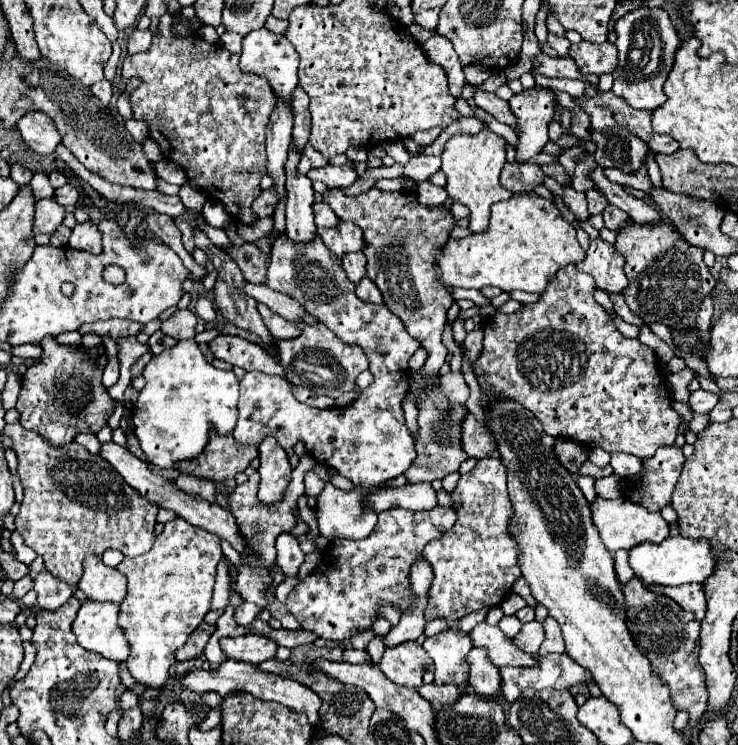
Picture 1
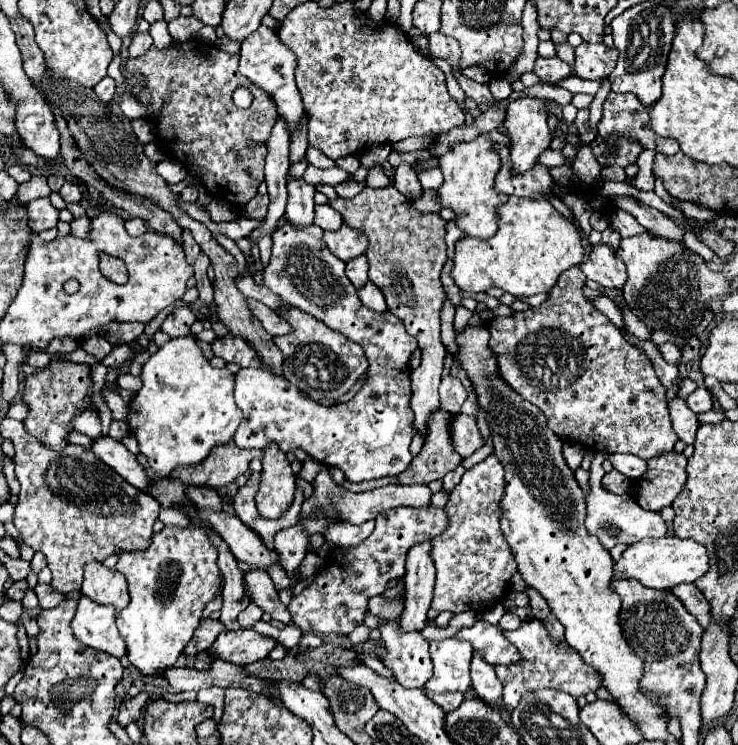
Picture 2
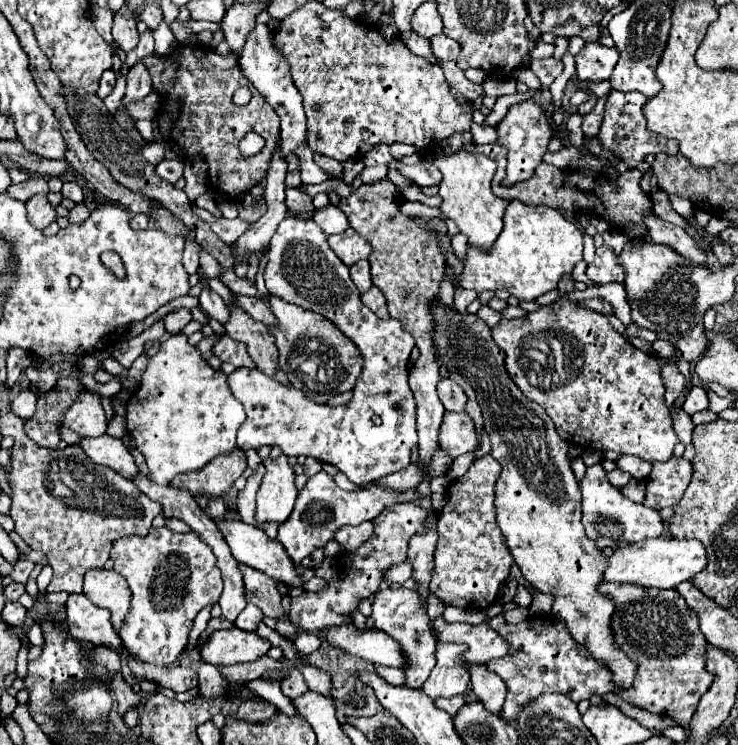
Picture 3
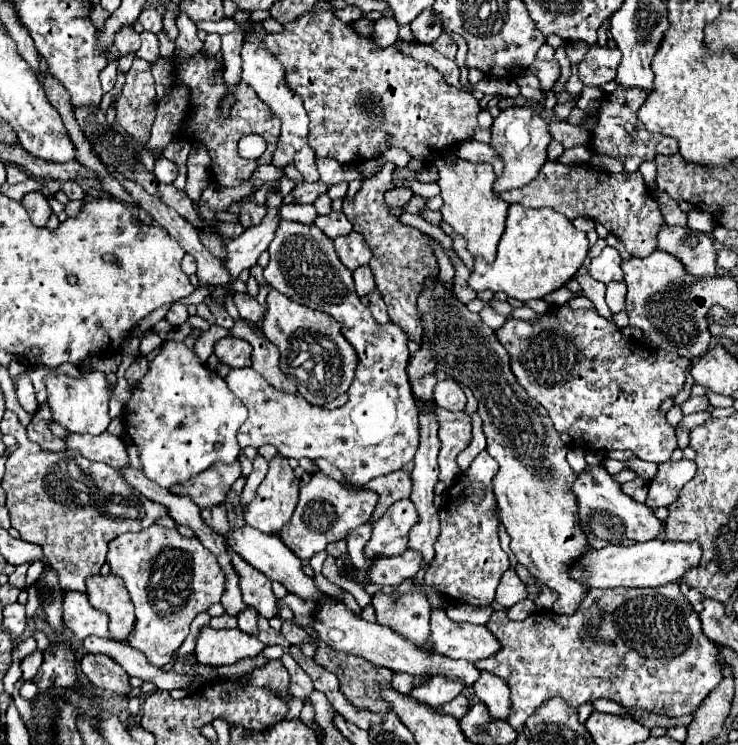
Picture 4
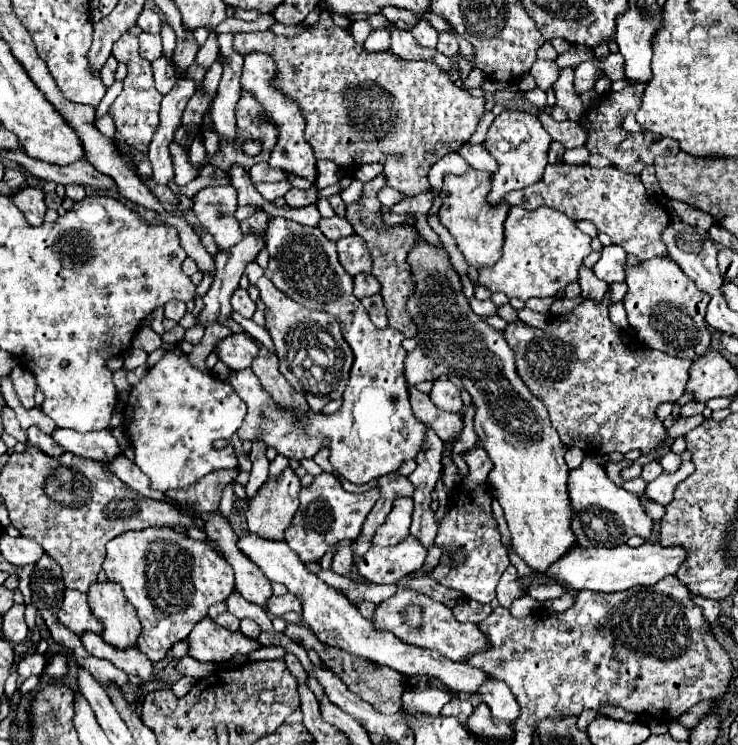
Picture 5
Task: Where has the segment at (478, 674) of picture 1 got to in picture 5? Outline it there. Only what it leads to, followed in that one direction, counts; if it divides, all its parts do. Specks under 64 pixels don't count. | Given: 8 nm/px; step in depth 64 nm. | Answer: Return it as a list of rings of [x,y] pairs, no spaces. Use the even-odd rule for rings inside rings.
[[[488,678],[484,682],[484,686],[480,688],[480,696],[488,704],[492,716],[496,720],[504,720],[510,726],[518,720],[520,706],[518,706],[514,694],[510,692],[508,684],[504,684],[500,680],[494,680],[494,678]]]

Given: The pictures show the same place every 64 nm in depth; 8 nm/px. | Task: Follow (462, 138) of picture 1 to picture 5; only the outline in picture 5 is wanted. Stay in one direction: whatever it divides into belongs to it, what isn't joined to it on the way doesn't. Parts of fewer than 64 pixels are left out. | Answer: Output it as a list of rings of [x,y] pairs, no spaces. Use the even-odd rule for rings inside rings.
[[[470,170],[462,176],[446,176],[444,188],[440,192],[442,206],[438,212],[440,222],[448,228],[448,232],[454,236],[458,250],[464,254],[466,262],[474,268],[492,266],[496,260],[500,260],[502,244],[504,244],[504,220],[510,210],[510,204],[490,206],[486,202],[486,194],[490,186],[490,172],[478,172]]]

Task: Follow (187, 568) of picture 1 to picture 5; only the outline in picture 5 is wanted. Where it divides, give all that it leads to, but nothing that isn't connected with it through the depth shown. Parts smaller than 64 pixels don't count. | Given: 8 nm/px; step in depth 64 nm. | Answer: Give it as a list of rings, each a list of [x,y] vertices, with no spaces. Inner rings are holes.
[[[144,528],[124,532],[106,544],[104,572],[118,582],[124,596],[136,608],[142,624],[138,650],[152,662],[166,656],[174,642],[184,640],[190,630],[208,616],[208,608],[222,602],[234,590],[234,572],[224,556],[208,542],[196,542],[172,528]]]

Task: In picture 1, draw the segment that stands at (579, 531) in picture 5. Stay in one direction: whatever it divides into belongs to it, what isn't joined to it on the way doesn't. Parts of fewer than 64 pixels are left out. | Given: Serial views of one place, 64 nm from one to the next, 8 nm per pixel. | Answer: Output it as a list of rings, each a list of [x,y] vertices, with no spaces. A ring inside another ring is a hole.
[[[592,448],[590,454],[588,454],[588,460],[592,464],[596,464],[596,466],[606,466],[610,462],[610,454],[604,452],[604,450],[600,450],[600,448]],[[596,496],[594,502],[590,504],[590,512],[592,512],[592,522],[598,528],[600,538],[608,548],[608,552],[616,552],[618,548],[630,550],[634,544],[640,544],[644,540],[662,542],[664,538],[668,538],[668,532],[670,532],[668,522],[660,516],[660,512],[648,512],[632,500],[620,500],[620,498],[606,500],[602,496]]]

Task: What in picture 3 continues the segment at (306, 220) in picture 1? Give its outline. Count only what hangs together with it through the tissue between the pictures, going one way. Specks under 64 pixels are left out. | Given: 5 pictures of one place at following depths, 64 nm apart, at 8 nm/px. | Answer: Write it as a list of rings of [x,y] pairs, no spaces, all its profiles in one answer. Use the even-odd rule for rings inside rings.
[[[300,186],[286,190],[286,206],[288,206],[288,210],[302,214],[304,218],[312,218],[312,214],[314,214],[312,198],[306,196]]]

